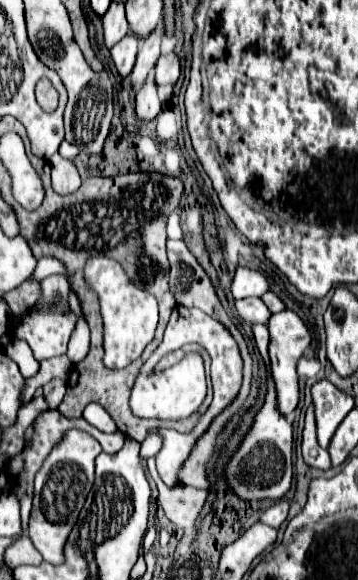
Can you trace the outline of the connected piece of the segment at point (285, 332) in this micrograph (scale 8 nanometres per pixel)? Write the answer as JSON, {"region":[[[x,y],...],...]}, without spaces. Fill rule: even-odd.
{"region":[[[281,311],[271,315],[269,323],[269,333],[271,333],[271,343],[269,343],[269,357],[271,357],[271,369],[273,369],[273,379],[277,385],[277,399],[279,399],[279,411],[283,415],[291,415],[291,411],[299,403],[299,377],[297,377],[297,363],[303,357],[305,349],[311,345],[311,333],[307,325],[301,321],[301,317],[295,311]]]}

